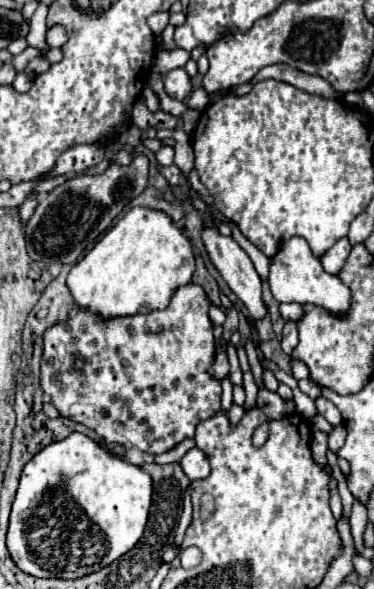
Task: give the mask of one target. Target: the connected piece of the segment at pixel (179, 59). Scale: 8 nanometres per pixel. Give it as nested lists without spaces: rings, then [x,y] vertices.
[[[174,49],[174,51],[158,51],[154,55],[154,63],[152,69],[166,75],[168,71],[176,69],[176,67],[184,67],[186,61],[190,59],[190,51],[186,49]]]

